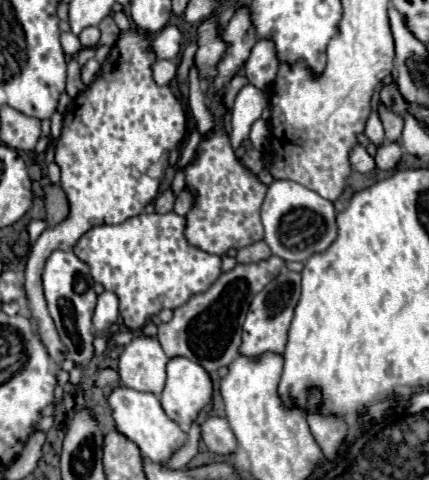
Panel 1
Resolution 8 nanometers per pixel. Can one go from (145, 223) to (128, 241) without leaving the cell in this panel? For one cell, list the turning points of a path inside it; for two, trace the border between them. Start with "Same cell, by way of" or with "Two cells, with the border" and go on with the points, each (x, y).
Same cell, by way of (143, 228)

